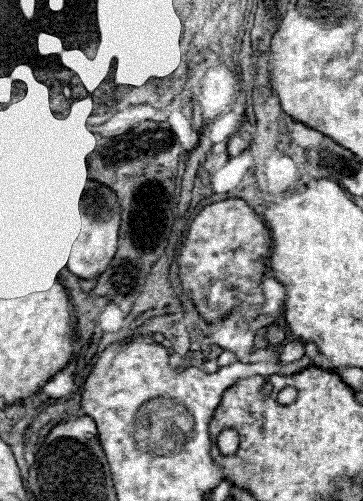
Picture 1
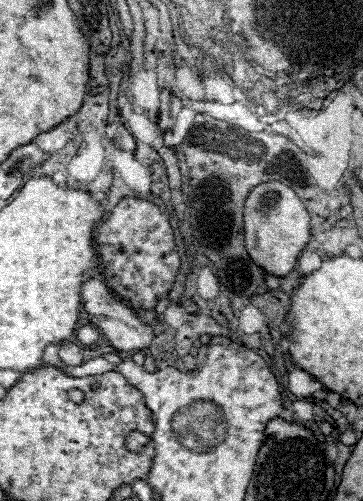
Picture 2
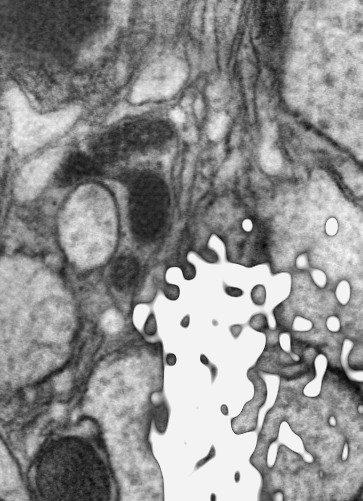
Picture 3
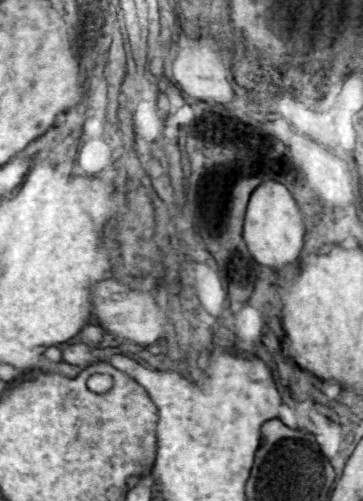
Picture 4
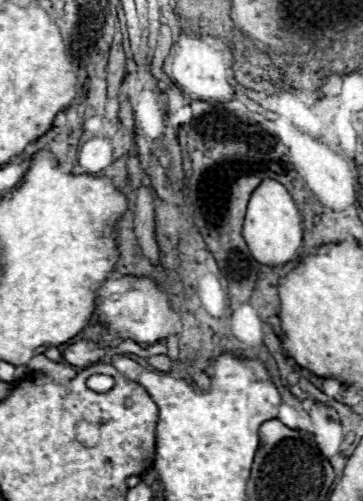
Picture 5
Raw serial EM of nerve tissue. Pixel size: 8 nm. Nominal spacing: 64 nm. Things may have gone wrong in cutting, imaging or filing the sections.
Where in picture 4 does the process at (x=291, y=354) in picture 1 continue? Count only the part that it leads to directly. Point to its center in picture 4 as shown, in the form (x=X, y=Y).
(x=77, y=355)

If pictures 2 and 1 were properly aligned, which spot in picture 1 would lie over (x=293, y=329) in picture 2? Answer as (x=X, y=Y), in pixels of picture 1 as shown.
(x=69, y=329)

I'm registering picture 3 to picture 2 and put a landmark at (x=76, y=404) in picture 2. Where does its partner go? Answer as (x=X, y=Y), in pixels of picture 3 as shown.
(x=286, y=404)

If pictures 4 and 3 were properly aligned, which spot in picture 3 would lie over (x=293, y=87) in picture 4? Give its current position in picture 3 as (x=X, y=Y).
(x=69, y=87)

